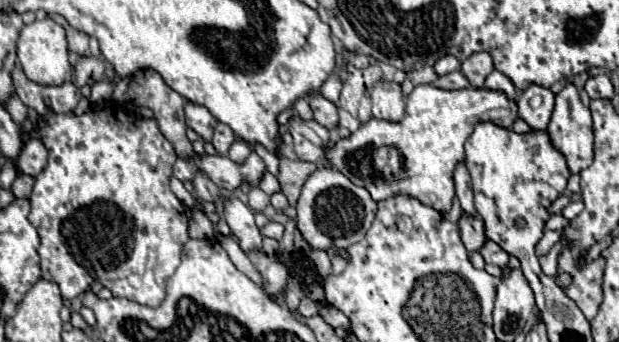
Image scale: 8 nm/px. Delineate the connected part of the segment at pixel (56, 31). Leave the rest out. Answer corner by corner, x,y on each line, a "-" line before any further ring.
45,17
41,21
33,21
31,25
25,25
21,29
19,41
17,41
17,59
23,65
25,75
41,85
61,85
71,79
73,67
69,63
67,53
67,37
65,29
55,23
51,17

